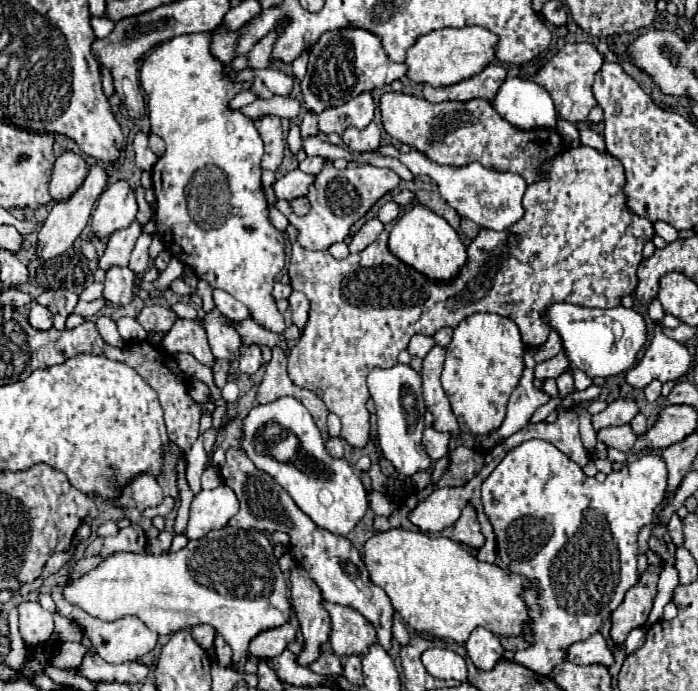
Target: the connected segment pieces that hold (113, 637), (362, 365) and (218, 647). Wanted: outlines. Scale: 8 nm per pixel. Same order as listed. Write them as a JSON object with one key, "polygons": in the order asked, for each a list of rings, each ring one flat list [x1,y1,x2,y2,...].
{"polygons":[[[57,586,51,596,53,596,55,604,57,604,59,614,63,614,63,616,71,618,73,622,77,622,81,626,81,630,91,638,95,652,109,664,123,664,123,662,139,660,149,650,153,650,155,644,157,644,157,634,147,630,147,626,143,622,139,622,139,618,121,618,117,622,99,622,97,618,91,618,89,614,83,614,83,610,75,610,75,606,71,606,63,598,63,586]],[[579,146,579,148,571,148,571,150,563,150,561,154,553,156,551,160,543,162,541,166,541,178,537,182,533,182,531,186,527,186,527,192,523,196,523,208,525,208,525,216,515,222,515,226,509,226,507,230,501,230,501,232,493,232,493,230,487,230,483,228,477,238,471,242,469,246,469,262,467,266,459,272,459,276,451,282,433,282,429,278,425,278,423,274,415,272,413,268,409,268,407,264,403,264,399,258,395,258,389,250,387,250,387,234,389,234,389,228,385,228,379,238,369,244,363,252,359,254,349,254,349,258,345,260,335,260,327,250,305,250,301,248,297,242,295,242,295,228,293,226,287,226,287,234,293,242,293,254,291,254,291,260,289,260,289,278,291,278,291,286,293,290,301,290,309,302,311,302,311,310,309,310,309,322,303,330,303,336,299,338,297,346,289,352,289,364,287,364,287,370,289,370,289,378,301,386,301,388,307,388,307,390,313,390,319,394,319,398,325,402,325,406,329,408,329,412,337,414,341,418,341,424,343,424,343,430,341,430,341,438,345,438,351,446,357,446,357,448,363,448,367,442,369,442,369,412,365,408,367,400,369,400,369,390,367,390,367,374,371,368,375,366,395,366,397,362,397,356,401,350,407,348,409,340,413,334,427,334,427,336,433,336,437,330,441,330,443,326,451,326,455,328,461,320,469,318,471,314,477,314,477,312,493,312,493,314,499,314,499,316,505,316,505,318,511,318,519,330,521,330,521,336,523,336,523,344,529,346,529,348,537,348,541,344,547,342,547,336,549,336,549,322,545,318,541,318,541,310,545,310,547,306,551,304,557,304,557,302,571,302,571,304,579,304,579,306,587,306,587,308,611,308,611,306,619,306,619,298,625,296,625,294,631,294,637,286,637,266,639,262,643,260,641,256,641,250,643,250,643,244,647,240,653,240,655,232,653,232,653,224,647,220,647,218,641,218,637,216,635,212,629,210,627,206,627,196,623,192,625,188,625,170,623,170,623,164,613,158,611,154,607,152,597,152,595,148,589,148,589,146]],[[217,634,217,638,215,638,215,654,217,654,217,662,219,662,219,666,231,666,231,648,229,648,229,644]]]}

